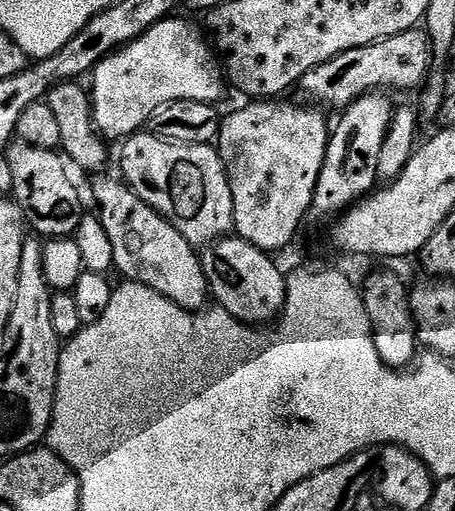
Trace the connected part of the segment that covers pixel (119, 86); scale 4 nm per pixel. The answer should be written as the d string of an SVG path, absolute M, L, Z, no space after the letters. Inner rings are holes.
M170 17L161 23L156 23L151 29L147 29L147 33L143 33L121 50L113 52L93 68L91 72L93 121L106 140L121 141L130 135L138 134L148 124L149 118L163 105L175 101L203 101L216 104L225 87L227 91L227 80L221 60L211 46L210 40L203 31L201 36L201 31L195 24L177 18Z

